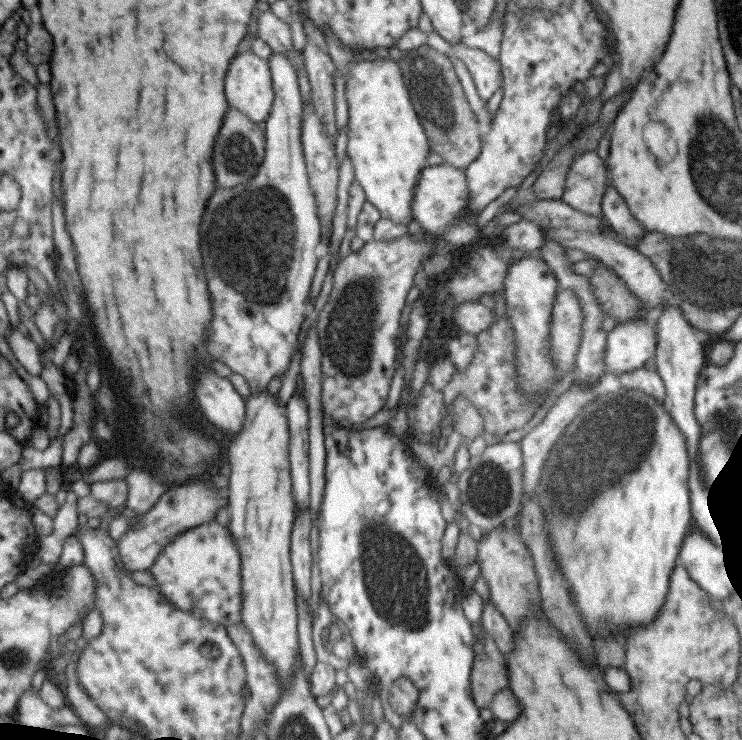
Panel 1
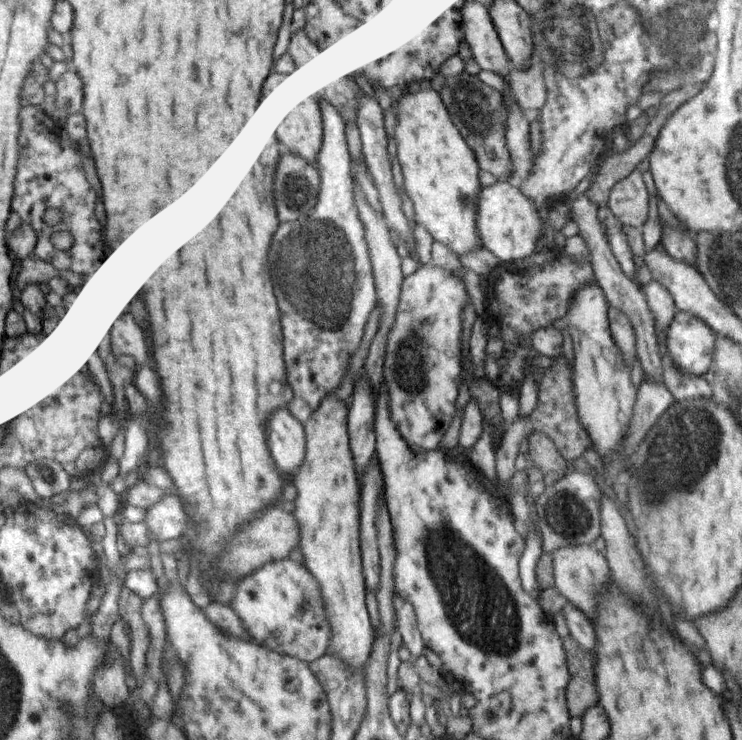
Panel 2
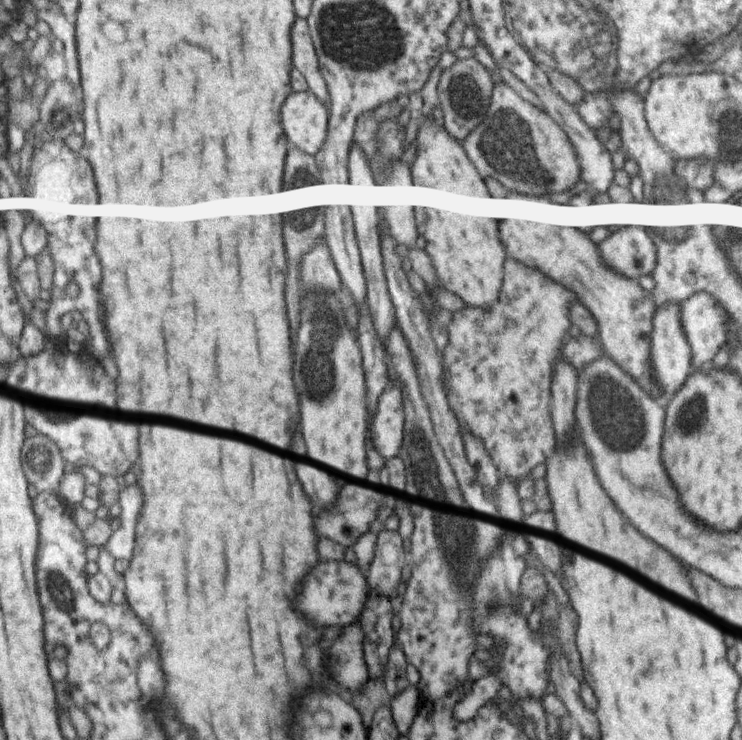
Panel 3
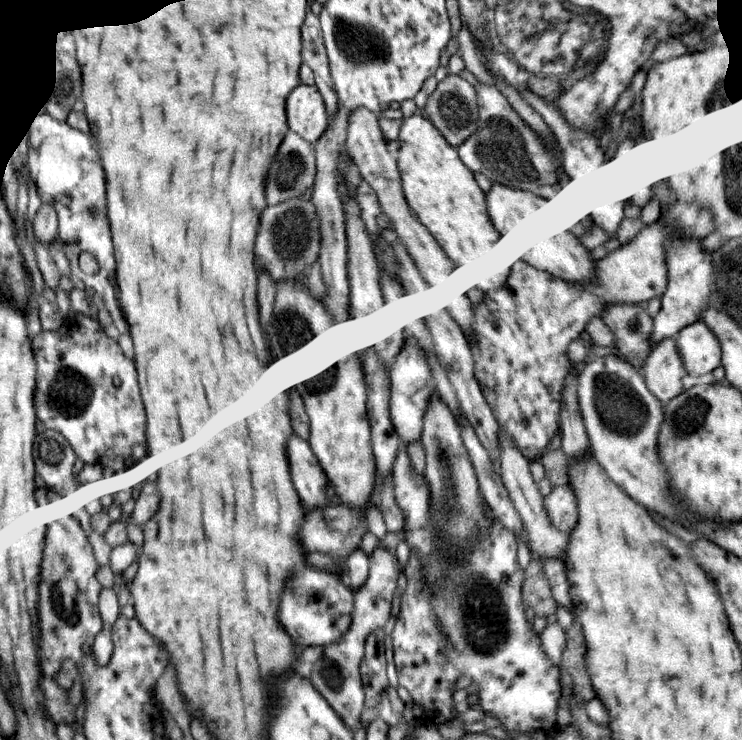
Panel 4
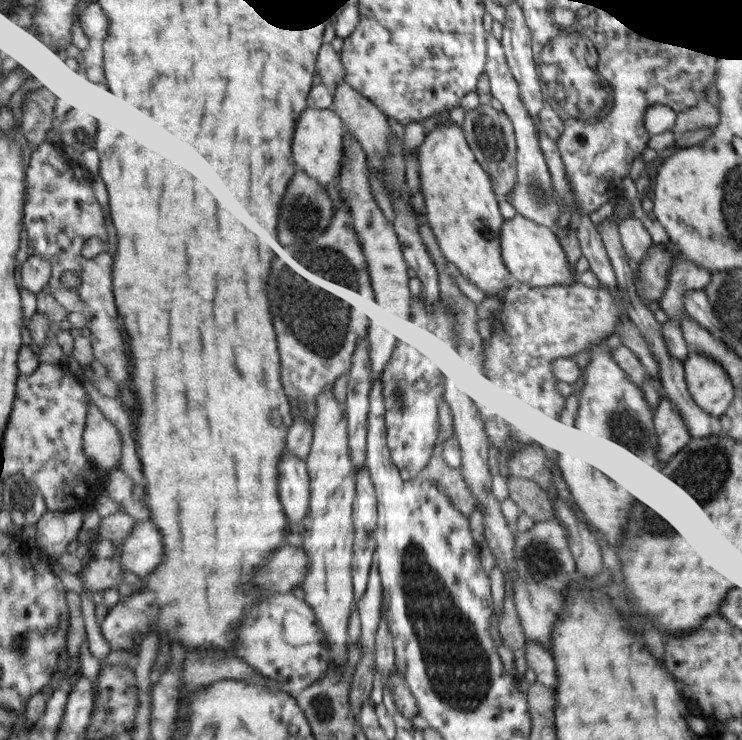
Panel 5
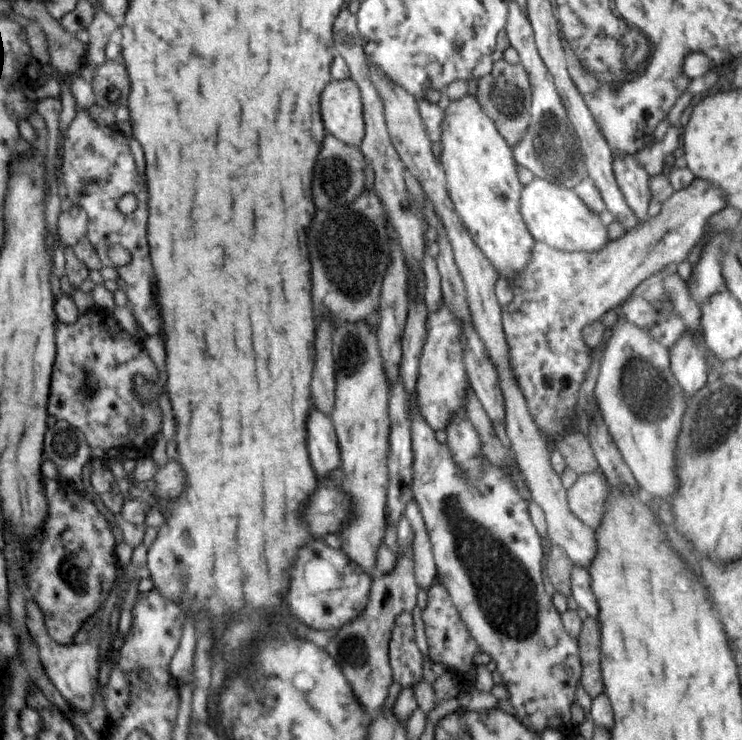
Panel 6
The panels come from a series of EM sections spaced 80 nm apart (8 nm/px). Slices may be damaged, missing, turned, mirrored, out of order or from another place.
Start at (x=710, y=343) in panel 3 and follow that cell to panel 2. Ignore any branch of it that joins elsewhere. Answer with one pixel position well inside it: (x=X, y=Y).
(x=690, y=342)

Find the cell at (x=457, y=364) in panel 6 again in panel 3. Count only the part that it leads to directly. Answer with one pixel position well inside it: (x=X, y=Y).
(x=387, y=424)

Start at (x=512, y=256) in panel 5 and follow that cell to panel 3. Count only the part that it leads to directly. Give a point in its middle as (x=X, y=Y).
(x=625, y=314)

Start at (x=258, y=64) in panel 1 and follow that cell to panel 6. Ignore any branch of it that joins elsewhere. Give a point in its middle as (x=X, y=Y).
(x=341, y=112)

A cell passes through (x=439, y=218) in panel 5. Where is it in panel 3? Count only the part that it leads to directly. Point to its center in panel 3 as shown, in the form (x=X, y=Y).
(x=462, y=237)

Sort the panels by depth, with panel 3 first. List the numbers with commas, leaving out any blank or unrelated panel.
3, 4, 6, 5, 2, 1

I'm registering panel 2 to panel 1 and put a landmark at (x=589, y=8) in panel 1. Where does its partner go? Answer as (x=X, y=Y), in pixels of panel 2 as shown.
(x=627, y=26)

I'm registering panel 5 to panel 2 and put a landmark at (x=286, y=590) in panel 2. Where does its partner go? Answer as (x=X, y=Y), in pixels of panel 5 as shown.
(x=273, y=619)

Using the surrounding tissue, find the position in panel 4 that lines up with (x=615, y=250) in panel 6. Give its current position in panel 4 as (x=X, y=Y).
(x=586, y=275)

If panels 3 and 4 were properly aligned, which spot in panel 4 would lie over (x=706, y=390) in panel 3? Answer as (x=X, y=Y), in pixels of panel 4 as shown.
(x=710, y=391)

